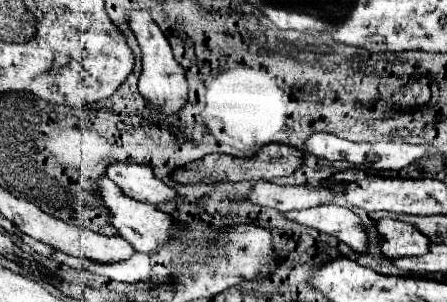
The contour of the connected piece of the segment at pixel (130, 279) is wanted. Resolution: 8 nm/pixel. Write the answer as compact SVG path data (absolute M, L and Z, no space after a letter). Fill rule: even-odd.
M136 252L132 258L126 260L126 264L118 264L114 266L114 280L116 282L126 282L126 284L146 284L150 282L152 270L150 270L150 260L148 254L140 254Z

